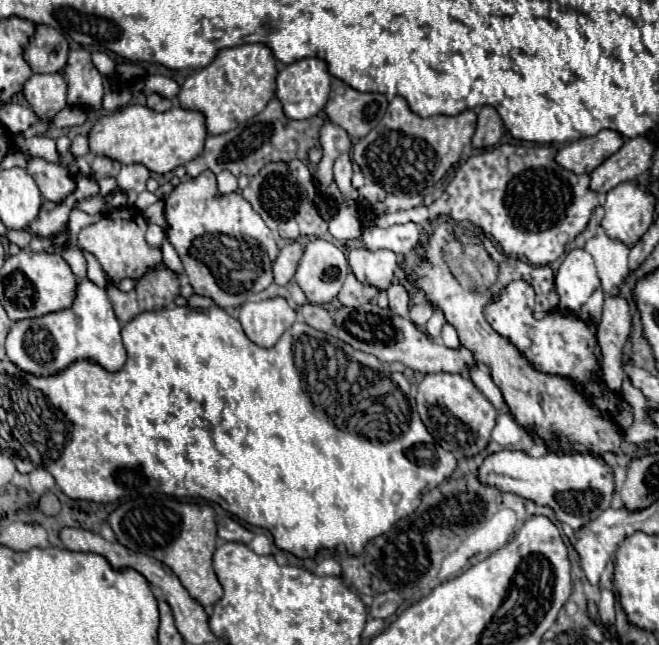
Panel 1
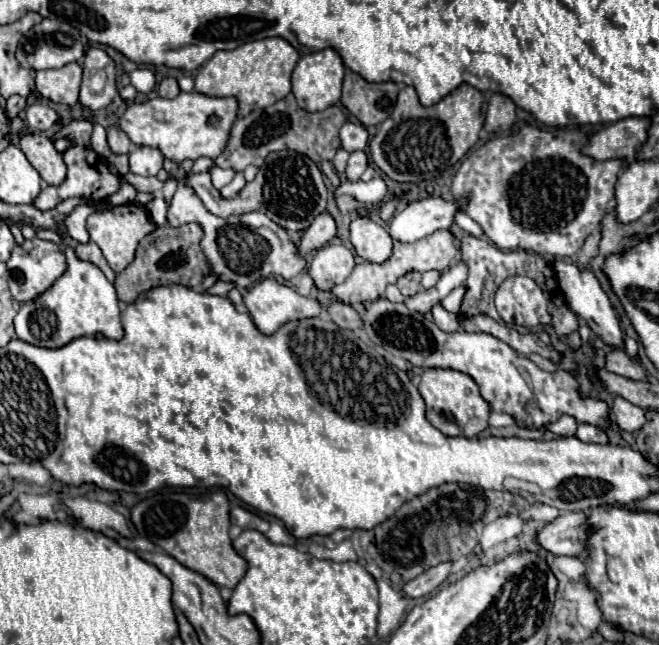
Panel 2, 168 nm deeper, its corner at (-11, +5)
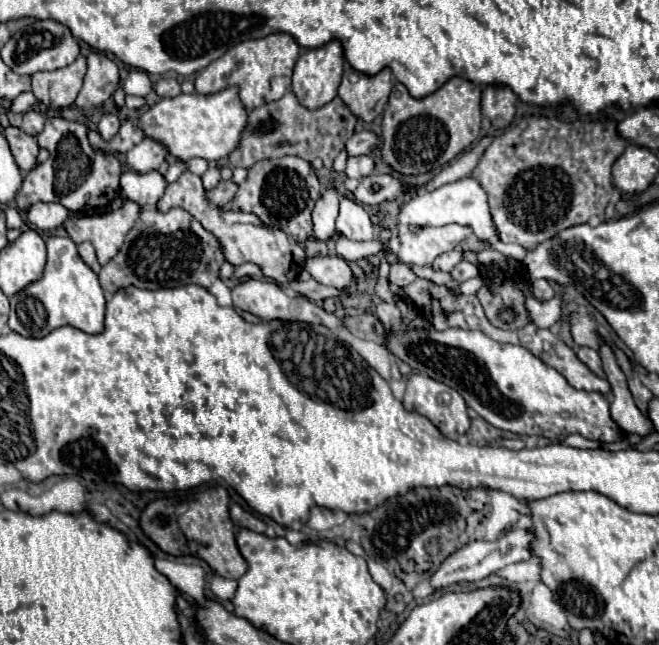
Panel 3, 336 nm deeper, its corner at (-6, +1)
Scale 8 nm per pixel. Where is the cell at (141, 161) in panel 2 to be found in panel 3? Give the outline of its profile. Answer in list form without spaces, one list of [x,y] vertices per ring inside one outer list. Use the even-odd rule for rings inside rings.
[[[145,137],[139,145],[135,145],[131,151],[127,151],[127,165],[133,171],[147,173],[151,169],[159,169],[159,165],[167,157],[167,147],[155,139]]]

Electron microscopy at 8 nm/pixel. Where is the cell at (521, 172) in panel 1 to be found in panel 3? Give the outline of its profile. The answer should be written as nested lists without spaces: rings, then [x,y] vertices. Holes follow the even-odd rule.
[[[523,117],[515,127],[495,137],[495,141],[481,157],[479,165],[473,169],[471,177],[475,177],[489,195],[495,229],[503,243],[519,243],[525,249],[533,249],[535,245],[551,239],[555,233],[571,225],[587,223],[591,215],[605,213],[605,207],[615,189],[611,179],[611,167],[627,147],[627,141],[617,133],[615,119],[575,121],[575,125],[579,127],[551,117]]]

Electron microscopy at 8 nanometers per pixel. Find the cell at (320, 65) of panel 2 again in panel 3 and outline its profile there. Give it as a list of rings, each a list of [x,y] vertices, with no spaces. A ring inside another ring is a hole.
[[[337,39],[325,43],[317,49],[303,51],[301,57],[297,59],[295,73],[293,73],[293,85],[291,85],[291,91],[297,95],[299,103],[307,109],[319,109],[325,103],[329,103],[337,95],[337,89],[341,83],[341,73],[343,73],[343,63],[345,63],[343,47]]]

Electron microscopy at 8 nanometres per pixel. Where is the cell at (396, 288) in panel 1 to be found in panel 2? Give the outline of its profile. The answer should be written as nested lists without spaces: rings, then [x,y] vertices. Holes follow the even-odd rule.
[[[408,273],[408,277],[400,277],[400,281],[396,285],[398,285],[398,289],[402,291],[404,297],[412,297],[422,289],[420,273]]]

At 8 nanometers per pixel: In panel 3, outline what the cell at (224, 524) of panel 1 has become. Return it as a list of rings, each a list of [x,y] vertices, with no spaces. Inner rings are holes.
[[[231,505],[231,521],[239,527],[247,527],[247,529],[257,531],[257,533],[265,533],[265,529],[267,529],[267,525],[259,517],[251,515],[249,511],[245,511],[239,505]]]

